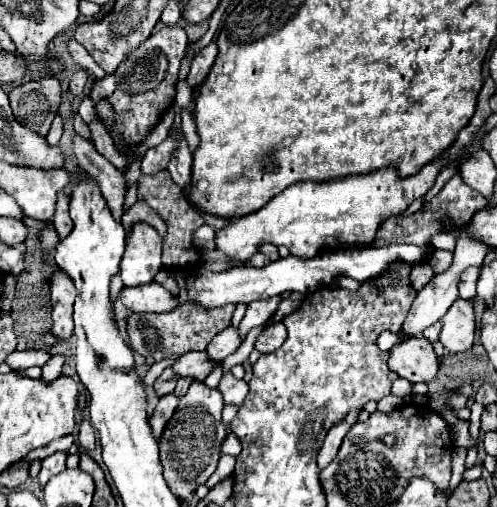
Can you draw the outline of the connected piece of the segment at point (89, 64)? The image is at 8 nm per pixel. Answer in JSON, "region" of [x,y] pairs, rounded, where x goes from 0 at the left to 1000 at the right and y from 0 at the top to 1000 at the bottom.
{"region":[[[139,79],[139,99],[143,99],[143,110],[147,110],[147,118],[155,122],[155,126],[163,126],[163,130],[171,130],[175,138],[183,138],[187,146],[191,146],[191,154],[203,154],[211,142],[207,142],[207,134],[199,134],[195,126],[191,126],[191,118],[179,110],[179,103],[155,83],[155,79]]]}

